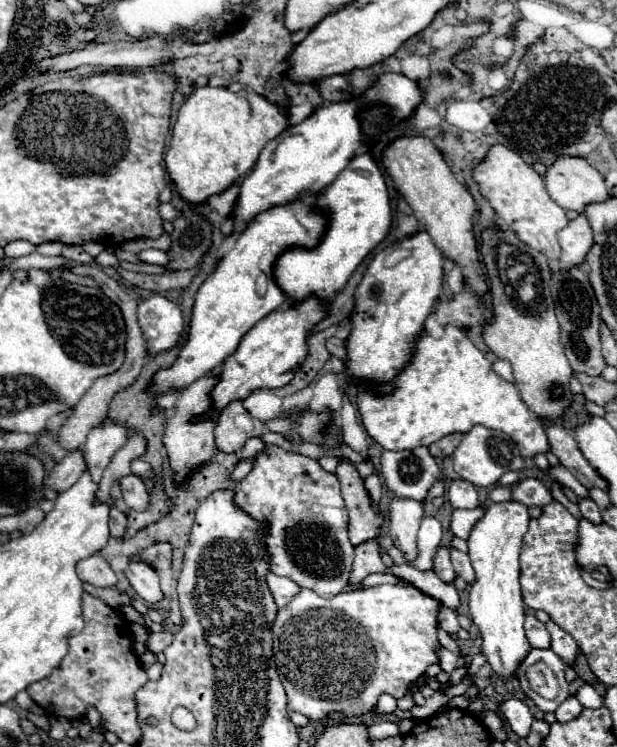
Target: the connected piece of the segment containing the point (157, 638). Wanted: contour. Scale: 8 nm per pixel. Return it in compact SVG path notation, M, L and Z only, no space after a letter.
M170 631L152 633L152 635L148 637L148 649L150 649L152 653L160 653L160 651L164 651L164 649L172 643L172 639L174 639L174 635L172 635Z

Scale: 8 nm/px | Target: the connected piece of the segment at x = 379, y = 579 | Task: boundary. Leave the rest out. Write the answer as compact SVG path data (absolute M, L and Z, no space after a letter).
M372 573L372 575L368 575L368 579L362 581L364 587L374 587L374 585L380 585L380 583L402 583L402 585L410 585L406 579L396 577L392 573Z

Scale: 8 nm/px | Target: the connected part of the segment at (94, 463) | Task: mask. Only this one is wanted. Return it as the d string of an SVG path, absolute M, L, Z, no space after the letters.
M106 425L106 427L94 427L88 435L88 441L84 443L82 453L86 461L86 469L90 471L90 477L94 483L100 481L104 467L110 463L114 453L126 443L128 431L120 425Z

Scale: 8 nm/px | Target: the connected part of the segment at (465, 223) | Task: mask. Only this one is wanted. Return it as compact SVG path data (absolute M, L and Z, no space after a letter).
M398 137L388 143L382 151L382 165L386 167L388 175L394 179L396 189L402 193L406 203L412 207L416 219L420 221L422 229L426 229L434 241L434 245L450 259L454 259L466 279L466 283L476 293L486 293L486 277L484 267L478 261L476 239L472 235L472 217L476 215L476 205L468 189L456 179L452 169L444 163L440 151L434 143L424 137Z

